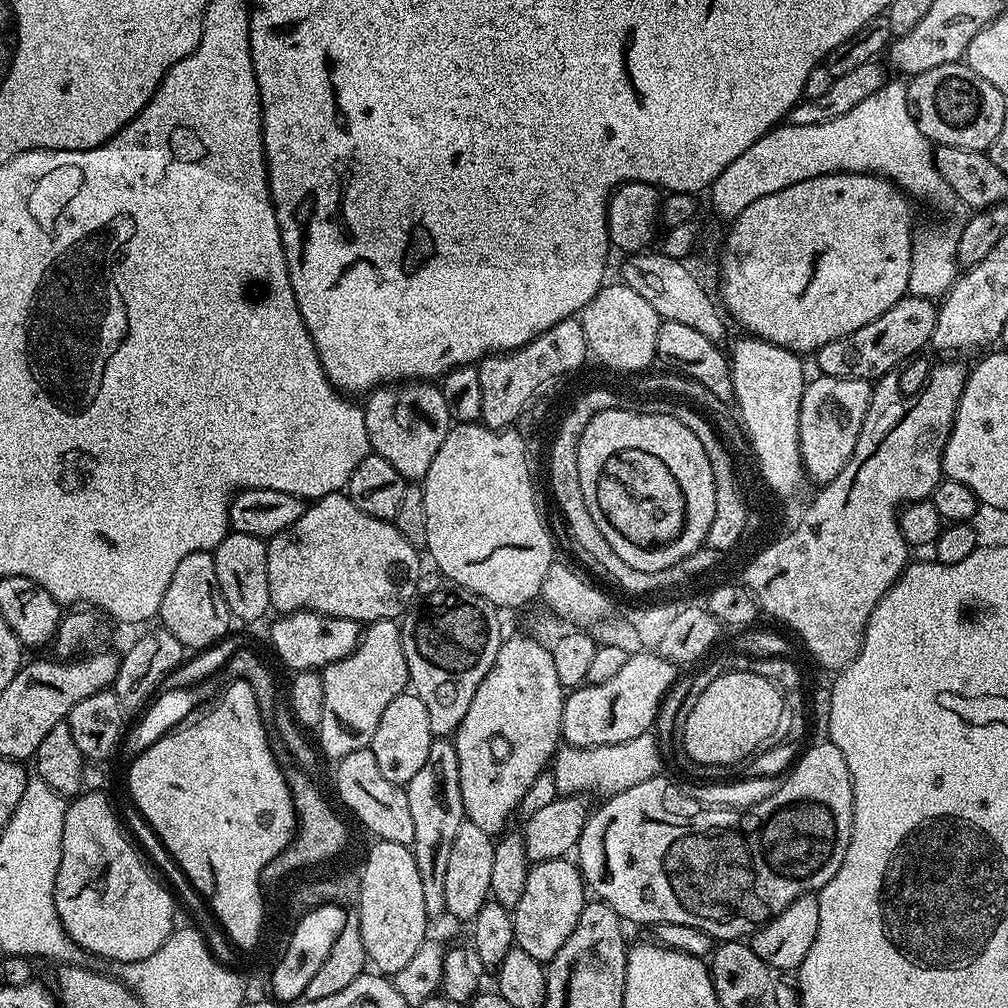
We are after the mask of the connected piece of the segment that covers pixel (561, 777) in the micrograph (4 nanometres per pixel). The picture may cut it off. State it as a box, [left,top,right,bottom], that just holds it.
[550,731,662,798]

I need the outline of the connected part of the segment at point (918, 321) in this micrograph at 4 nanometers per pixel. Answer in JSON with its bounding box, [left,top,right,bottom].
[814,294,937,381]

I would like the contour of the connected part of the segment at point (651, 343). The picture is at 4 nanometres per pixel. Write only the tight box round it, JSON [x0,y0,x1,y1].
[578,282,662,372]

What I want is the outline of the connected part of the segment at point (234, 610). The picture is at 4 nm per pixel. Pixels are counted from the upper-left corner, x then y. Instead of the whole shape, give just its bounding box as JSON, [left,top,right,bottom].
[212,531,270,620]

